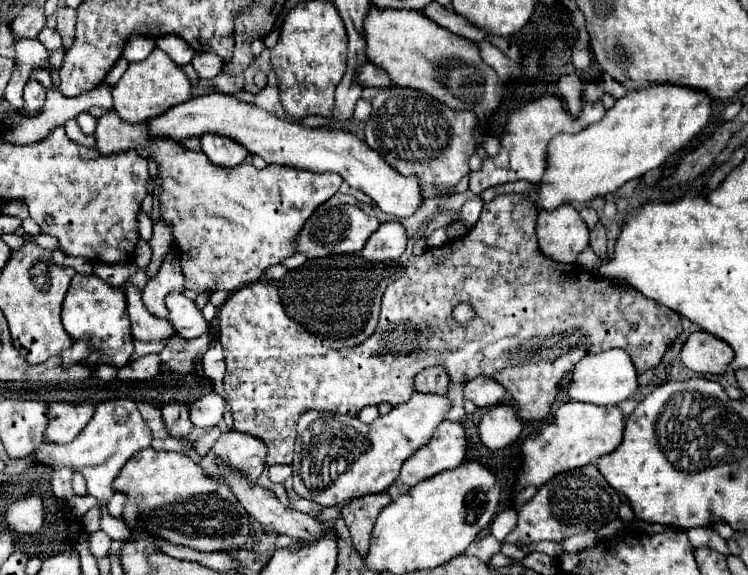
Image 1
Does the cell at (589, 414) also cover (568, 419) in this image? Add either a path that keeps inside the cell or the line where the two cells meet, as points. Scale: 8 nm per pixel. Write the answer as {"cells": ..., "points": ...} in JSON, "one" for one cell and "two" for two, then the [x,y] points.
{"cells":"one","points":[[579,422]]}

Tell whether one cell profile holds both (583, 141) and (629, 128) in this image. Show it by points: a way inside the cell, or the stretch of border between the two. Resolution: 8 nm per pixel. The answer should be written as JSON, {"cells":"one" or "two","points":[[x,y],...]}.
{"cells":"one","points":[[606,139]]}

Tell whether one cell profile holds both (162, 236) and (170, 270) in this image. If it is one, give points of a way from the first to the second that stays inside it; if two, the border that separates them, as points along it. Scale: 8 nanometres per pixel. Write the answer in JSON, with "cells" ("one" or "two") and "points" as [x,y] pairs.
{"cells":"two","points":[[148,280],[156,277],[165,257],[172,250],[177,250]]}

